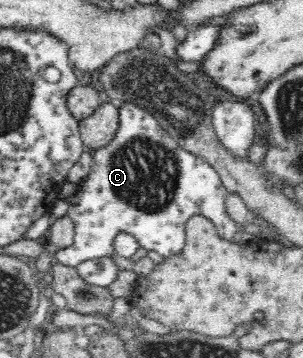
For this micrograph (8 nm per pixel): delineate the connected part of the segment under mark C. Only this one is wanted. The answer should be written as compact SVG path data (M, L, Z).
M119 104L119 124L120 129L117 129L114 139L104 147L91 151L93 162L90 174L78 183L67 211L75 225L73 244L66 249L53 249L53 262L75 268L89 259L111 257L114 254L113 241L120 232L133 235L144 249L170 257L185 247L185 223L192 216L206 217L215 225L222 239L233 241L238 225L226 211L225 201L229 193L215 169L180 146L154 116L137 105Z

